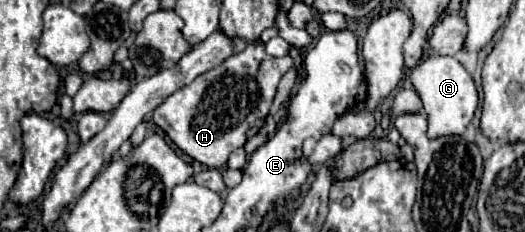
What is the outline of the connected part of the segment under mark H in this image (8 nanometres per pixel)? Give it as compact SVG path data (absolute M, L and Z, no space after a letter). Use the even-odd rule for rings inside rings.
M263 42L247 44L243 52L229 56L223 64L173 92L155 108L153 122L193 160L209 168L223 168L231 150L241 148L247 138L259 132L273 104L273 96L277 94L279 80L291 66L291 56L271 58L265 52ZM263 62L265 68L261 68Z

